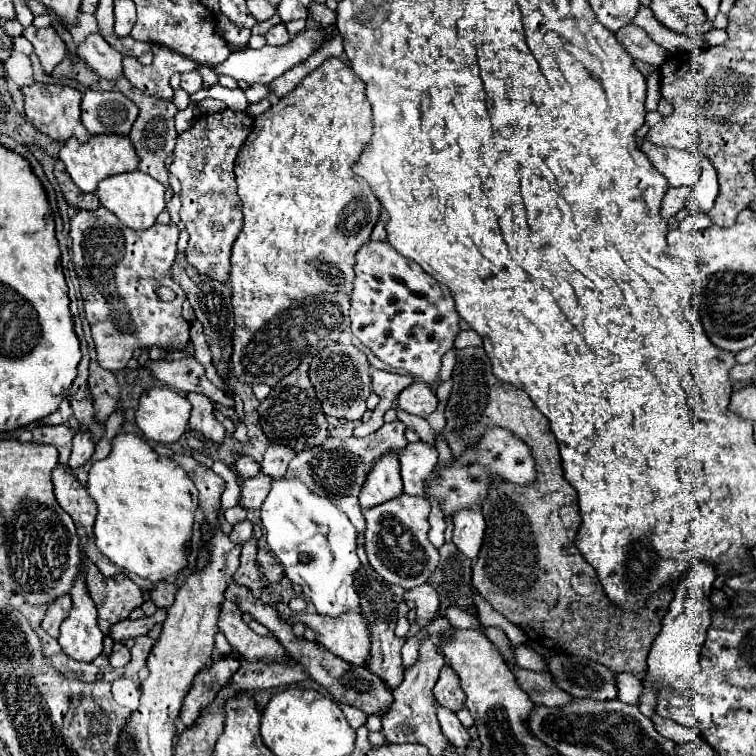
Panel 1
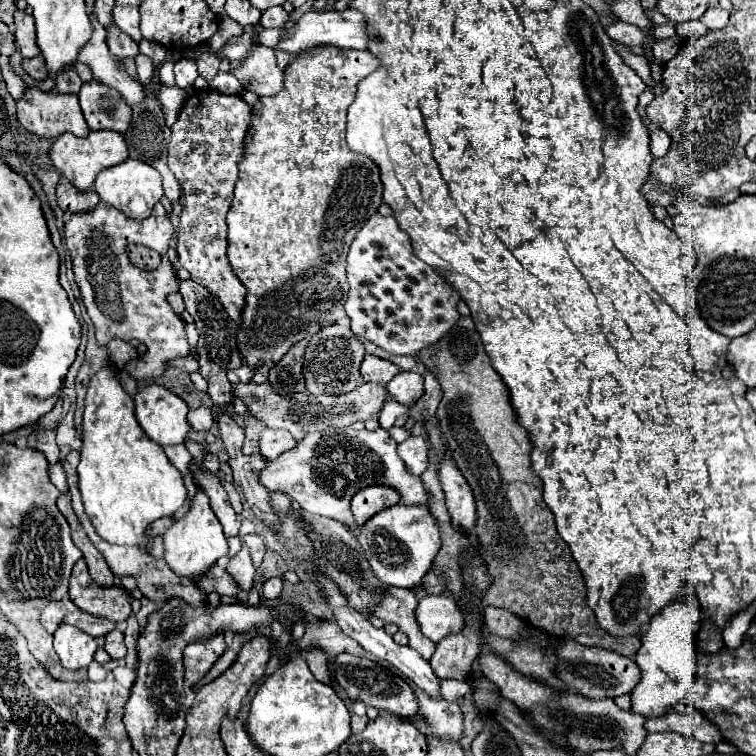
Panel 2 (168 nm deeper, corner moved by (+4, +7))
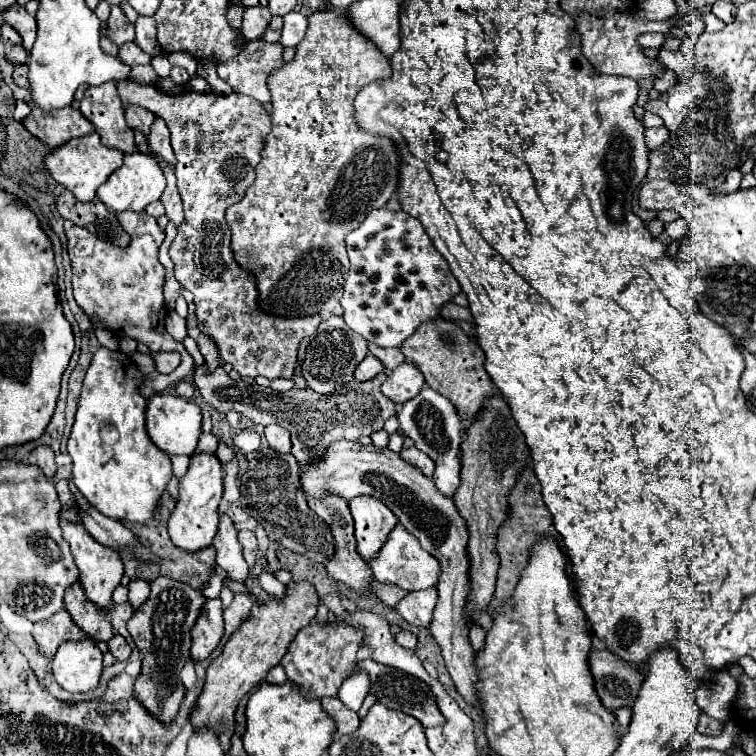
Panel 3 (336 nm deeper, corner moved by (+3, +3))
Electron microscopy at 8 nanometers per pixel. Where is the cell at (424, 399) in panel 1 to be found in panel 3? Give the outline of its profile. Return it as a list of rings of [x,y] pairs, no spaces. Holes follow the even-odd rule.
[[[403,362],[395,370],[389,372],[385,384],[381,386],[381,392],[391,398],[397,404],[407,402],[409,398],[417,396],[419,390],[423,388],[425,378],[421,376],[421,370],[413,362]]]

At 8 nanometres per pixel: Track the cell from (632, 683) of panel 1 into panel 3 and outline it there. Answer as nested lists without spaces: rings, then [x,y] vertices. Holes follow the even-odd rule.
[[[619,708],[613,712],[615,718],[617,718],[617,726],[619,726],[619,732],[625,734],[627,726],[629,726],[629,720],[631,720],[631,708]]]

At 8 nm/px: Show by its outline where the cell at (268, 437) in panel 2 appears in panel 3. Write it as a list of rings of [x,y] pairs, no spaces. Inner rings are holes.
[[[271,424],[265,426],[265,438],[269,442],[271,448],[275,448],[277,452],[289,452],[291,450],[291,440],[289,440],[289,432],[287,428],[279,426],[279,424]]]

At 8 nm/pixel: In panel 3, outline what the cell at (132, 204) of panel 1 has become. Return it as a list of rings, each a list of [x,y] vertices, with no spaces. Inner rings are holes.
[[[135,152],[123,156],[123,166],[107,178],[107,182],[97,190],[97,196],[103,200],[103,204],[107,204],[115,212],[125,212],[125,210],[143,212],[147,204],[161,198],[163,190],[165,190],[165,176],[159,162],[155,158],[149,158],[147,154]]]

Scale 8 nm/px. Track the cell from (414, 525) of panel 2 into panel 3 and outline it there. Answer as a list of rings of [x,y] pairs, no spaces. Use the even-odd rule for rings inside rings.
[[[401,524],[393,528],[393,536],[389,536],[389,540],[385,542],[385,548],[381,548],[381,552],[377,554],[377,560],[373,560],[373,564],[369,566],[373,570],[373,576],[379,582],[393,584],[403,590],[427,590],[437,586],[439,570],[441,570],[437,560],[429,556],[429,552],[425,552],[421,544],[417,544],[417,540],[413,540],[413,536],[409,536],[409,532],[401,528]]]

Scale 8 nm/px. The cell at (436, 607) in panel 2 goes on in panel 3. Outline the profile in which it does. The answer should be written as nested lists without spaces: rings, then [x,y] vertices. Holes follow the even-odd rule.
[[[437,590],[407,592],[397,604],[397,610],[409,624],[429,628],[429,620],[433,618],[435,604],[437,604]]]

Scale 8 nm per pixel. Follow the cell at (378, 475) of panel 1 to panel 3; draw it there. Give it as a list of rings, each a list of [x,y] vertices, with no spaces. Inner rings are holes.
[[[357,496],[357,500],[349,502],[349,508],[355,520],[357,552],[365,562],[371,562],[387,542],[397,518],[389,508],[385,508],[385,504],[373,500],[373,496]]]

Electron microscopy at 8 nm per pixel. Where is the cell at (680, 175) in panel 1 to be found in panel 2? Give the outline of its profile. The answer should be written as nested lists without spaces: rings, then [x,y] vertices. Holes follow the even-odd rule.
[[[658,130],[650,136],[650,150],[654,154],[654,158],[664,158],[670,150],[670,136],[664,130]]]

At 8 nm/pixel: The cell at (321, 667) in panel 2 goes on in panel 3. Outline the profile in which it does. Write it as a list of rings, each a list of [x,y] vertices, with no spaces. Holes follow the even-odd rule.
[[[261,572],[259,578],[257,578],[257,582],[259,582],[259,586],[261,586],[269,596],[281,596],[281,592],[285,590],[285,586],[283,586],[273,574],[269,574],[269,572]]]

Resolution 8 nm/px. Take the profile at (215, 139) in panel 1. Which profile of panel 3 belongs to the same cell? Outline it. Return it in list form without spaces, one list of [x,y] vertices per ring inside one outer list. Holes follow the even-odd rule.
[[[133,80],[117,82],[117,92],[123,102],[123,108],[129,106],[141,106],[153,112],[157,118],[163,118],[169,132],[171,132],[171,146],[177,158],[175,164],[175,176],[177,176],[177,188],[183,198],[185,208],[185,220],[177,228],[177,236],[171,244],[171,260],[175,264],[175,278],[181,282],[183,288],[193,292],[195,296],[195,316],[197,316],[197,328],[209,336],[215,346],[219,348],[219,356],[223,362],[233,364],[233,368],[243,378],[257,378],[267,376],[269,380],[275,378],[291,378],[295,364],[297,364],[297,346],[305,336],[315,334],[321,314],[317,316],[293,316],[293,318],[277,318],[271,314],[265,314],[259,308],[257,300],[257,280],[255,274],[241,268],[237,260],[233,258],[231,250],[231,232],[225,222],[225,210],[233,204],[237,204],[249,186],[255,180],[255,166],[261,162],[261,150],[265,146],[265,136],[271,130],[271,118],[261,102],[241,96],[241,94],[215,94],[215,92],[181,92],[181,94],[165,94],[153,84],[137,84]]]

